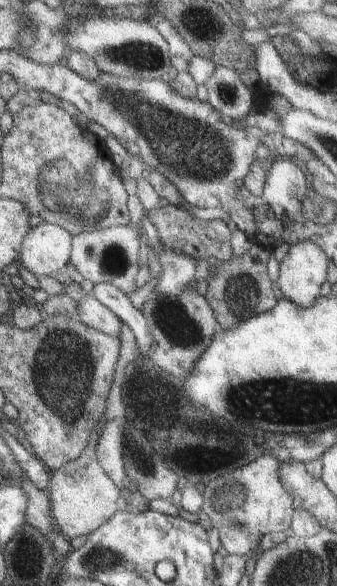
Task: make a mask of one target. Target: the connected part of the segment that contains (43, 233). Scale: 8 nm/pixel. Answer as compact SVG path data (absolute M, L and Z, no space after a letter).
M43 222L26 235L18 258L35 276L47 277L64 271L70 262L71 248L72 235L67 230Z

